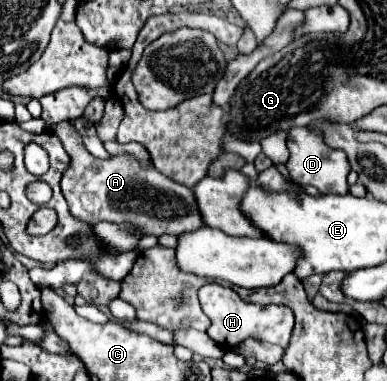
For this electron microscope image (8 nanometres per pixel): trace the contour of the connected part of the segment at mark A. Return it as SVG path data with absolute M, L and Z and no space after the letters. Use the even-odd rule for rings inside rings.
M68 121L54 125L52 131L60 137L66 149L80 149L80 153L70 153L72 163L62 175L62 193L74 217L90 225L96 225L100 221L128 221L136 227L142 227L146 235L180 235L204 227L194 189L180 185L166 175L160 175L160 171L154 171L152 165L148 169L142 169L134 155L118 155L106 161L96 159L86 151L82 137L78 137L80 133Z

